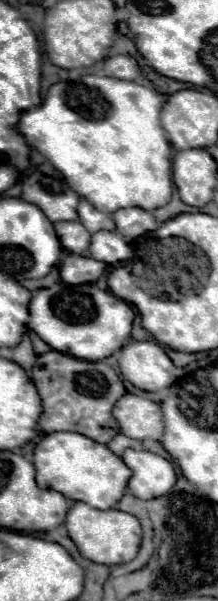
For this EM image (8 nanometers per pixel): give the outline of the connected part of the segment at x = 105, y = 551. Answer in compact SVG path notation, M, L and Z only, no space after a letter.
M75 502L75 506L69 510L65 518L65 528L85 558L105 566L131 562L139 552L141 524L133 514L121 512L121 510L97 510L97 508L85 506L85 502Z

